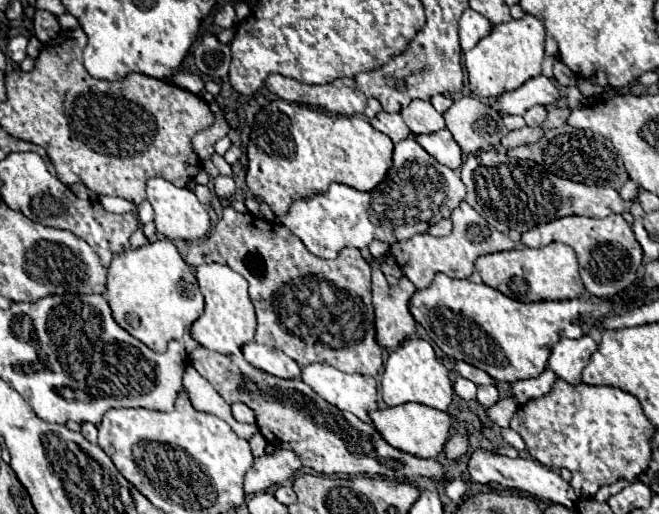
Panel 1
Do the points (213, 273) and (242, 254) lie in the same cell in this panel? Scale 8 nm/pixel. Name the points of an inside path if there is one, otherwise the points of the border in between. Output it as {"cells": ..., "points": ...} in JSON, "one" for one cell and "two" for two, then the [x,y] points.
{"cells":"two","points":[[194,268],[203,263],[219,262],[230,266],[232,270],[246,278],[249,284],[248,292],[257,318],[255,341]]}

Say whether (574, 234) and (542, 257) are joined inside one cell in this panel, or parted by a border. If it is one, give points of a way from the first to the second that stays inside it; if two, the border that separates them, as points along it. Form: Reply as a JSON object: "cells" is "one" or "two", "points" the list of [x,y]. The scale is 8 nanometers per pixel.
{"cells":"two","points":[[525,247],[543,248],[554,242],[561,242],[571,246],[579,262],[580,276],[585,290]]}

